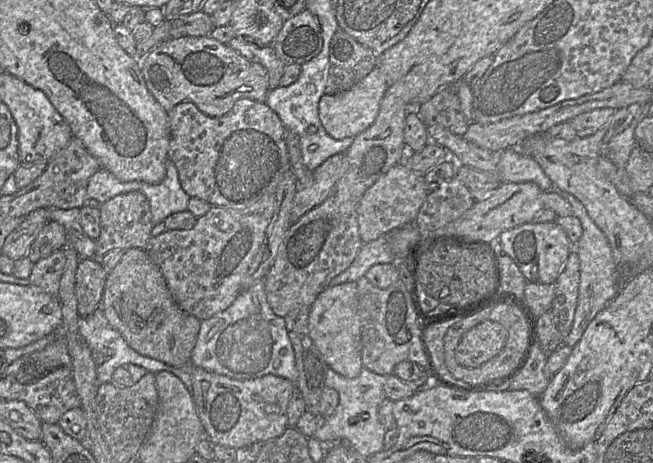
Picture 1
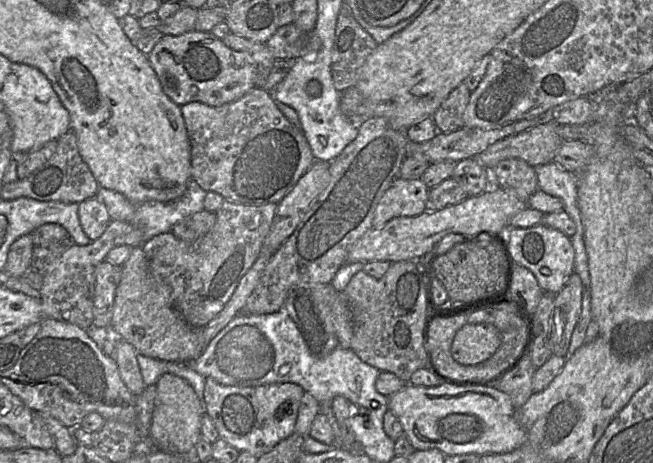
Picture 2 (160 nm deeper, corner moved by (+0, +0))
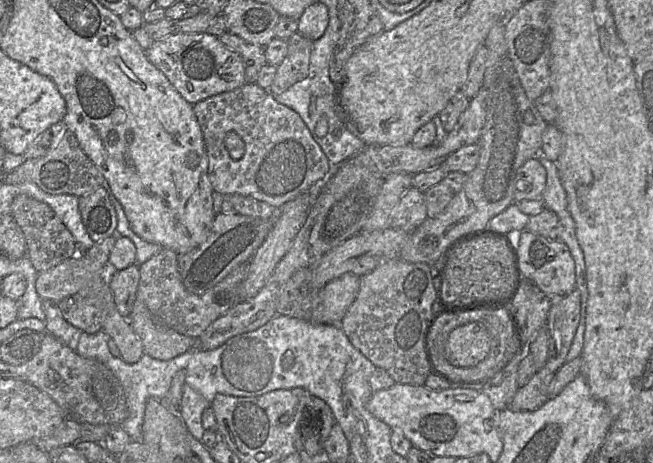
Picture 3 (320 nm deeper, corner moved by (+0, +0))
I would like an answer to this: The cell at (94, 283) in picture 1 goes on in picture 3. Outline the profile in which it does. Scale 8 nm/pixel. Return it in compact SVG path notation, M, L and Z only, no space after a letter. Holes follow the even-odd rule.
M132 264L126 269L113 271L108 275L108 284L114 296L119 313L128 318L137 299L140 271L139 265Z

